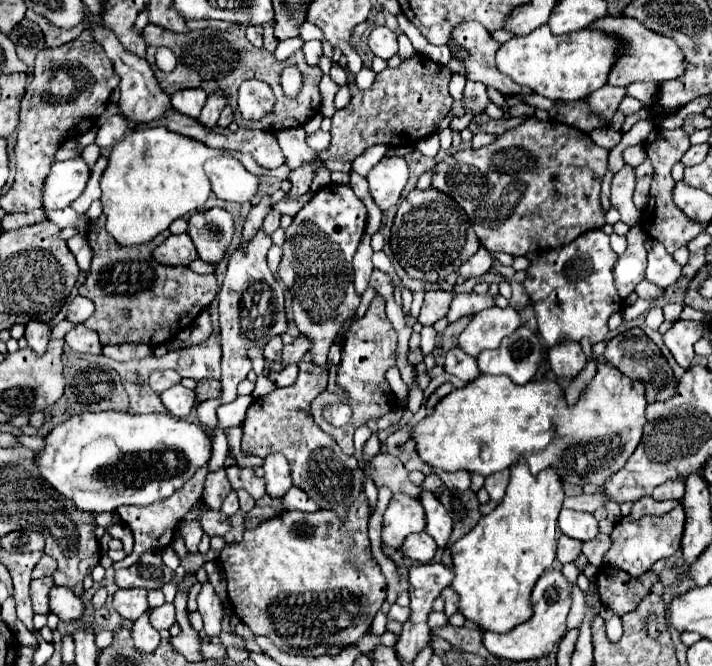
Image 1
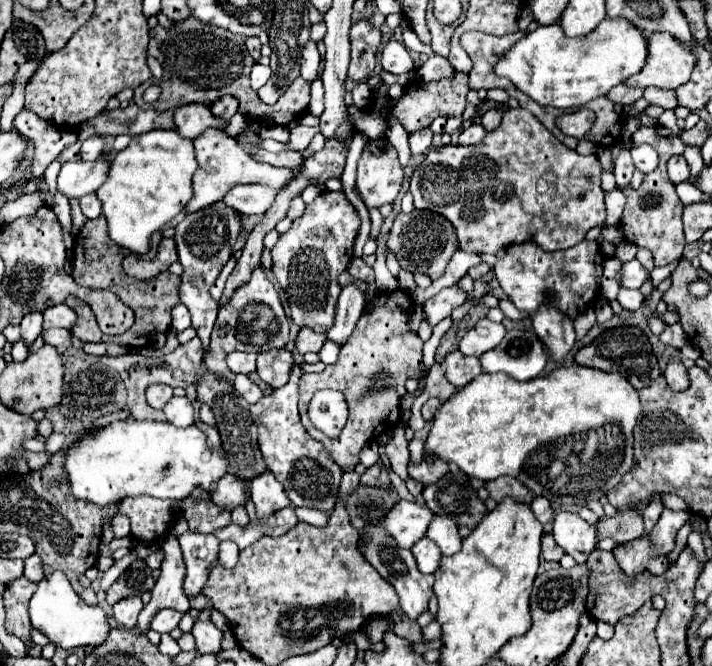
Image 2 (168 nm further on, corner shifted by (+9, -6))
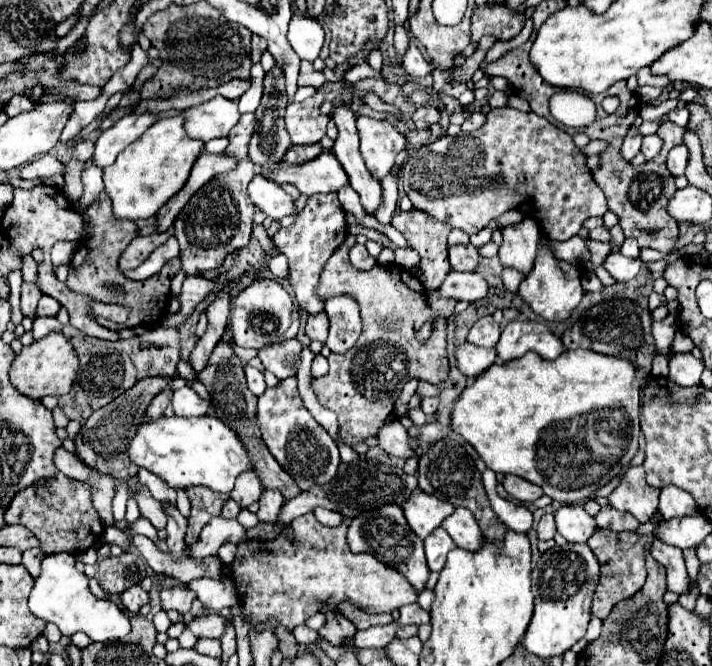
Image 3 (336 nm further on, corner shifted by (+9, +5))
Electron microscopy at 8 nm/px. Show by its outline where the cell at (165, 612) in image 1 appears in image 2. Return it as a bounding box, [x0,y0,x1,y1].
[151,609,183,633]

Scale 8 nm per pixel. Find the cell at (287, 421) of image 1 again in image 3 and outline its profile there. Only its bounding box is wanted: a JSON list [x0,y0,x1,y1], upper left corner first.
[257,376,339,490]

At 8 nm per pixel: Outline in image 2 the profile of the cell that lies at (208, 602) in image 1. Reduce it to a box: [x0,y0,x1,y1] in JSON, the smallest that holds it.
[179,531,219,595]

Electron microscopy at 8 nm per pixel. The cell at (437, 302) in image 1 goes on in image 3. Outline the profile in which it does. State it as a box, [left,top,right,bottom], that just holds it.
[439,270,487,302]

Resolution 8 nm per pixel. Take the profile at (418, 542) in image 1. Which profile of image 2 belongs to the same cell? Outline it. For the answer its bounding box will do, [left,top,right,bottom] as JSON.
[411,537,443,573]

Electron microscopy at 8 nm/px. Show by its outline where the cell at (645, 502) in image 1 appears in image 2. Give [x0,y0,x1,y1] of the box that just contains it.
[597,511,643,543]

